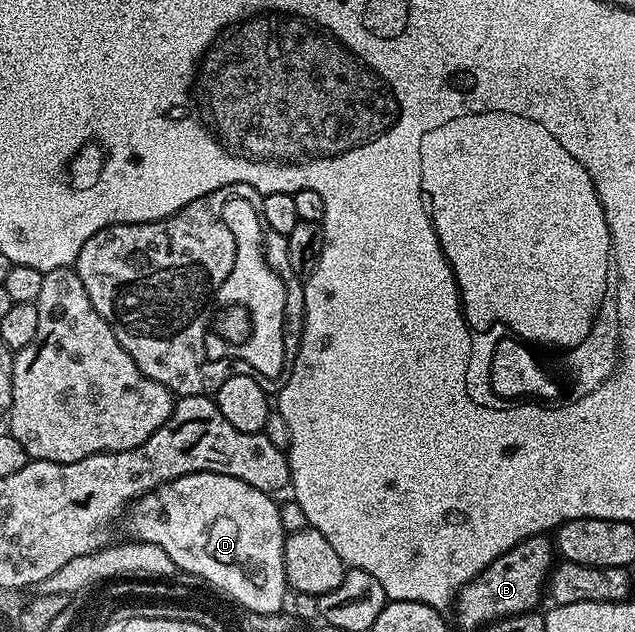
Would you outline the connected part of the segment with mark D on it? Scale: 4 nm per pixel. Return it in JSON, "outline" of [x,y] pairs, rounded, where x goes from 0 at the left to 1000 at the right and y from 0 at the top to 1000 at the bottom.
{"outline":[[[296,748],[263,764],[254,764],[243,777],[222,783],[203,797],[205,840],[220,859],[238,859],[258,869],[282,905],[317,916],[339,937],[357,941],[376,960],[389,960],[411,973],[436,973],[449,962],[454,943],[450,902],[447,900],[447,862],[452,843],[443,829],[439,797],[430,782],[397,774],[372,755],[346,748]]]}

